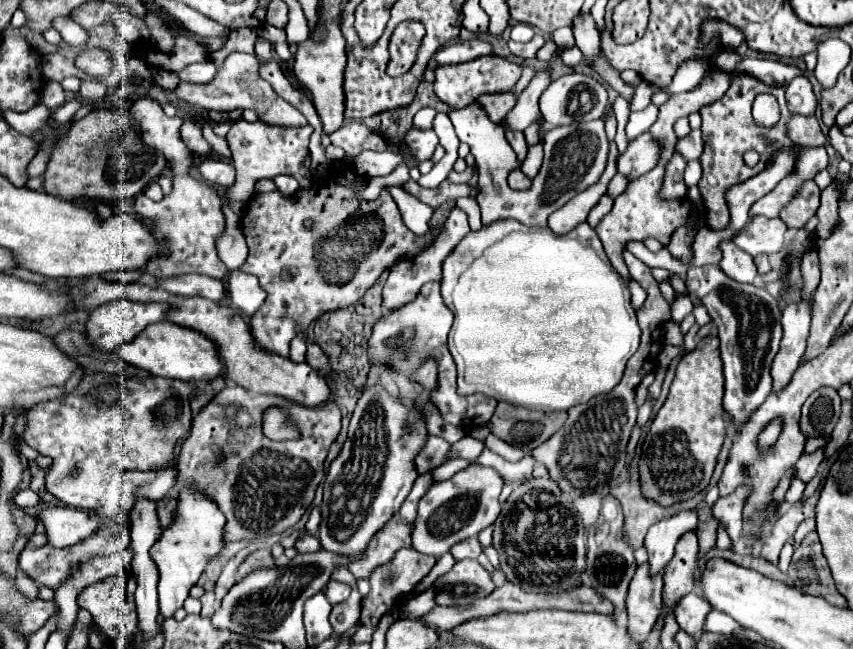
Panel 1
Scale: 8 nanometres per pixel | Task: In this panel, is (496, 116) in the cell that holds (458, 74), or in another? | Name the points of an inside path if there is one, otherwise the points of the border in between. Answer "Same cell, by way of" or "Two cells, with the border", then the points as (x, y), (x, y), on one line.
Two cells, with the border (477, 102), (477, 100), (482, 95), (513, 90)

